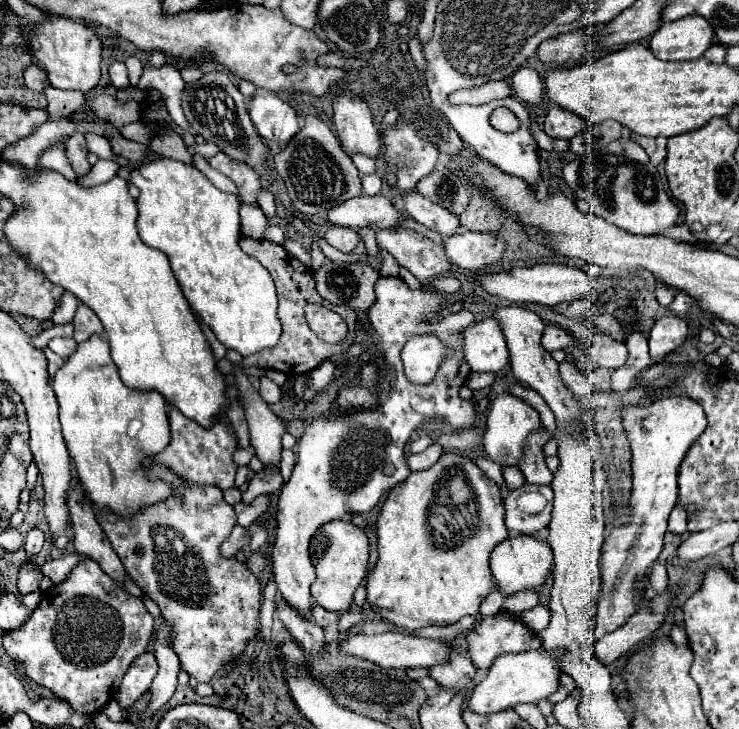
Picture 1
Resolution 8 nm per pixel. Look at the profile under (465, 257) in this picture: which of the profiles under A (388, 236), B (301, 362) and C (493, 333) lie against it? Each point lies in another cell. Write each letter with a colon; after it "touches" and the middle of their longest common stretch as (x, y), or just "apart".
A: touches (446, 256)
B: apart
C: apart

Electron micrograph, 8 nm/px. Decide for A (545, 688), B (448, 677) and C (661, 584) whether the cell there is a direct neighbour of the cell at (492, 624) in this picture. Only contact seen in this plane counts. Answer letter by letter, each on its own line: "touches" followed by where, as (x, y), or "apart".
A: touches (513, 652)
B: touches (470, 659)
C: apart

